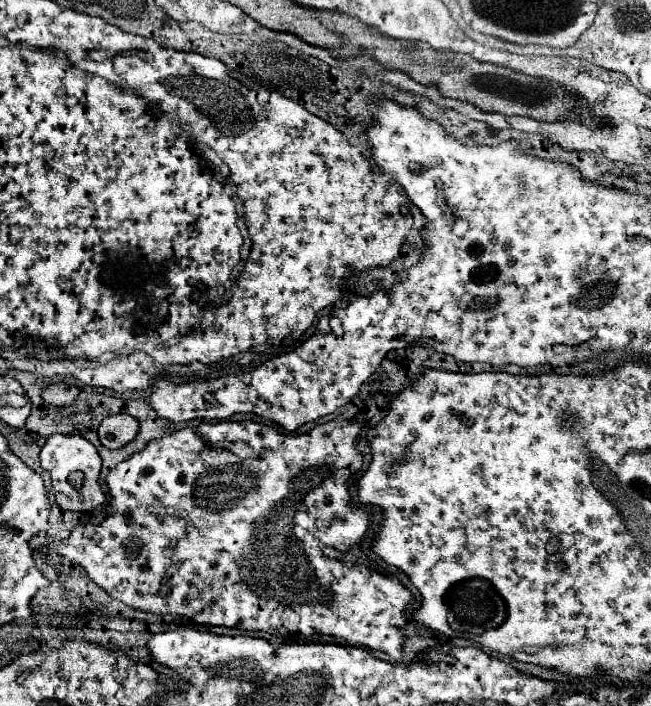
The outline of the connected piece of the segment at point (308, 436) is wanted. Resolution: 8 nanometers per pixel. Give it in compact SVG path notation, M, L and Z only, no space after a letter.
M250 420L216 422L216 424L202 422L200 426L194 428L182 428L174 434L152 440L152 444L148 444L144 450L120 462L106 478L108 488L112 492L112 500L108 502L108 506L102 512L94 514L88 520L88 524L78 524L68 538L58 540L54 544L54 550L72 562L78 562L88 572L88 576L112 598L122 600L124 604L138 610L156 614L180 614L198 624L238 628L246 632L268 632L280 636L300 634L300 620L302 620L302 624L308 624L316 634L348 640L344 644L362 646L368 650L380 650L396 660L402 660L402 642L406 634L404 608L410 604L412 594L396 578L384 578L380 572L370 568L368 558L360 548L360 540L370 526L370 516L366 512L352 512L354 508L350 506L348 488L344 486L352 478L352 474L358 474L362 468L362 456L356 450L356 438L362 428L364 428L362 422L340 422L338 428L336 422L326 422L312 428L306 434L296 436L278 432L272 426Z

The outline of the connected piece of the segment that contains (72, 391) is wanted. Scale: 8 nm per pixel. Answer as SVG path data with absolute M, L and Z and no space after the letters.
M58 382L58 384L46 386L42 392L42 398L52 406L68 406L76 400L78 394L80 394L80 390L76 386L68 386L64 382Z

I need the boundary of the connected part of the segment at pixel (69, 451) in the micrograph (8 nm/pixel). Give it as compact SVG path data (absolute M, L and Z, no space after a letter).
M52 434L40 452L40 464L52 476L56 504L62 510L92 512L94 508L98 508L106 502L106 496L98 484L102 460L98 456L98 450L94 448L94 444L88 442L86 438L82 438L78 434Z

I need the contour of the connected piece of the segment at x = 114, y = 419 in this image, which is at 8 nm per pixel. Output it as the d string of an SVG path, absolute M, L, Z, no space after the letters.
M130 414L106 416L98 426L98 436L102 446L110 450L126 446L128 442L134 440L136 434L138 434L138 420Z

